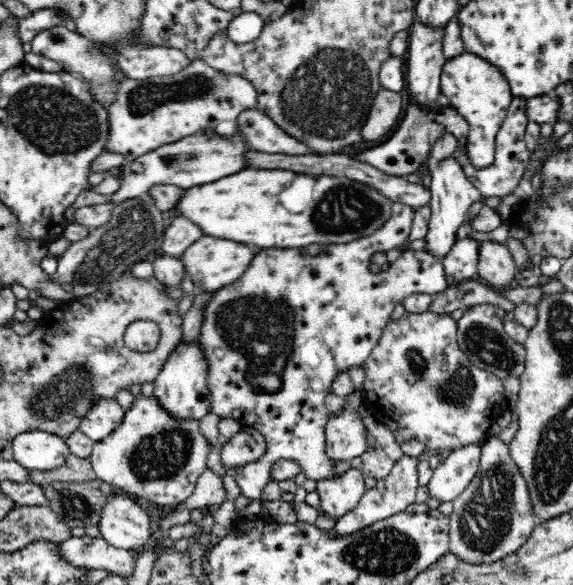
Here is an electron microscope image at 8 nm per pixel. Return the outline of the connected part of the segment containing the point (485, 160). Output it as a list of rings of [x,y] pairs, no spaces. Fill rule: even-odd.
[[[468,51],[446,59],[439,79],[441,93],[448,97],[450,105],[468,121],[465,156],[469,164],[475,170],[488,168],[496,160],[496,135],[513,99],[508,79],[496,65],[491,65],[486,59]]]

